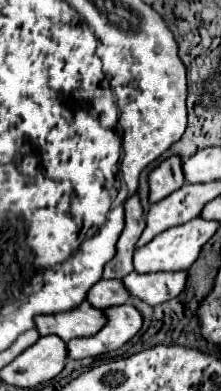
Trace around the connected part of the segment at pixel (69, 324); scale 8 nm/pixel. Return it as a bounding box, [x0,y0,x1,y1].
[35,300,107,342]

